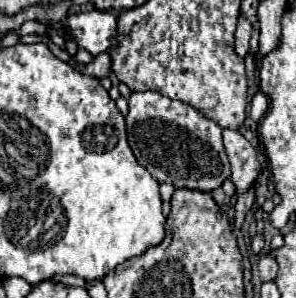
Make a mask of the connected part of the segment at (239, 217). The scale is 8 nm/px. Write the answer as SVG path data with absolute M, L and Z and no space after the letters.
M250 186L244 194L238 196L236 206L234 206L234 208L236 208L236 226L242 226L244 216L246 216L246 212L252 208L254 200L256 200L256 188L254 188L254 186Z

